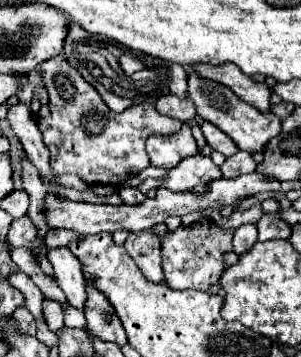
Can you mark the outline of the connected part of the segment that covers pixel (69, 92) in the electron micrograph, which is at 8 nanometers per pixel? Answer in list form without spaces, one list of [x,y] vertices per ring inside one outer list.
[[[60,56],[44,60],[40,64],[42,82],[50,94],[50,116],[42,118],[40,130],[44,144],[48,144],[52,156],[52,168],[56,174],[76,174],[86,184],[110,184],[118,186],[132,176],[138,176],[150,166],[146,154],[146,140],[152,134],[174,134],[182,128],[176,118],[160,116],[154,102],[144,102],[116,114],[108,110],[100,94]]]

